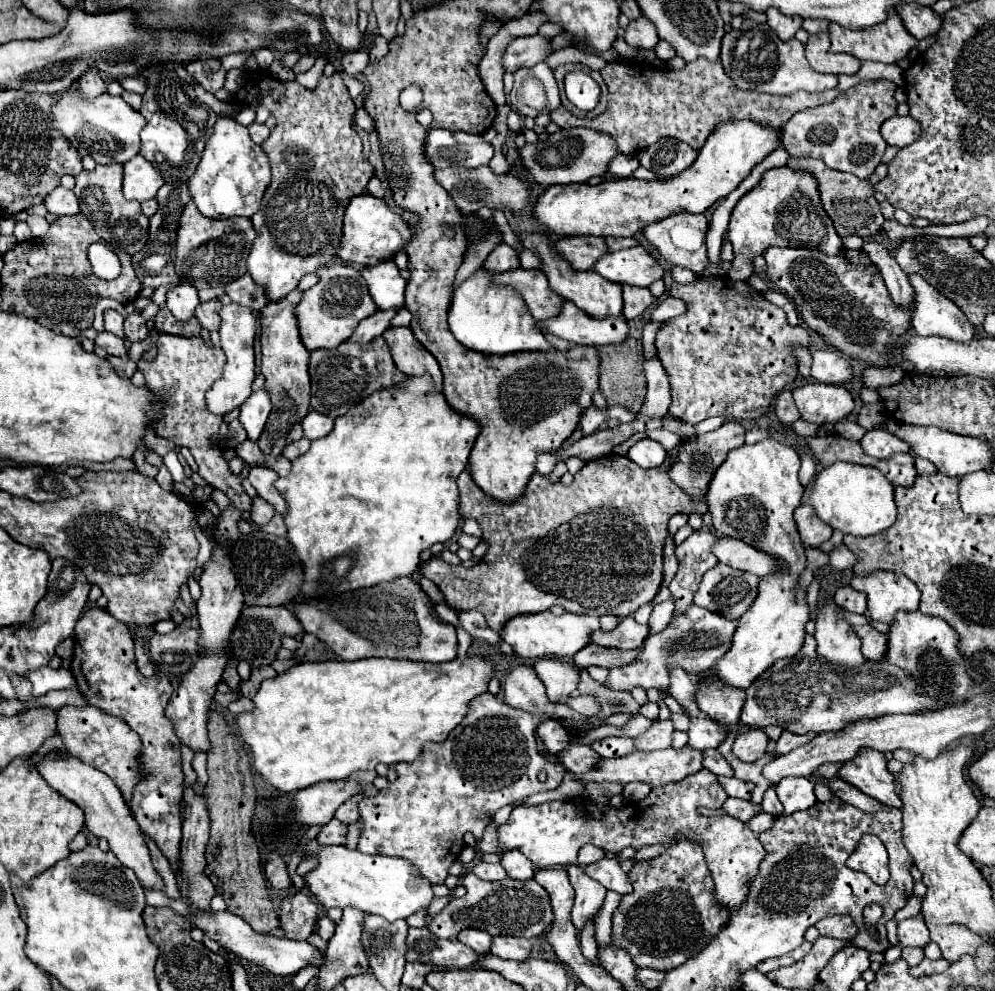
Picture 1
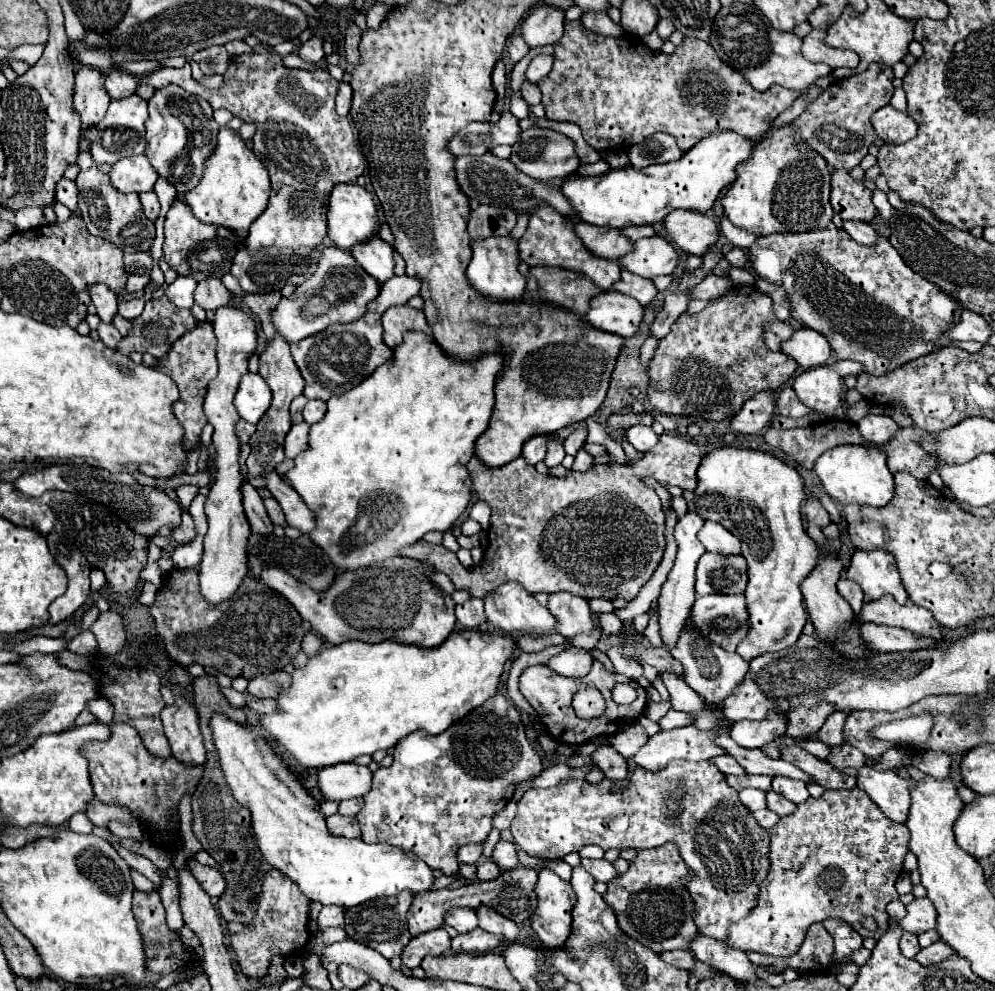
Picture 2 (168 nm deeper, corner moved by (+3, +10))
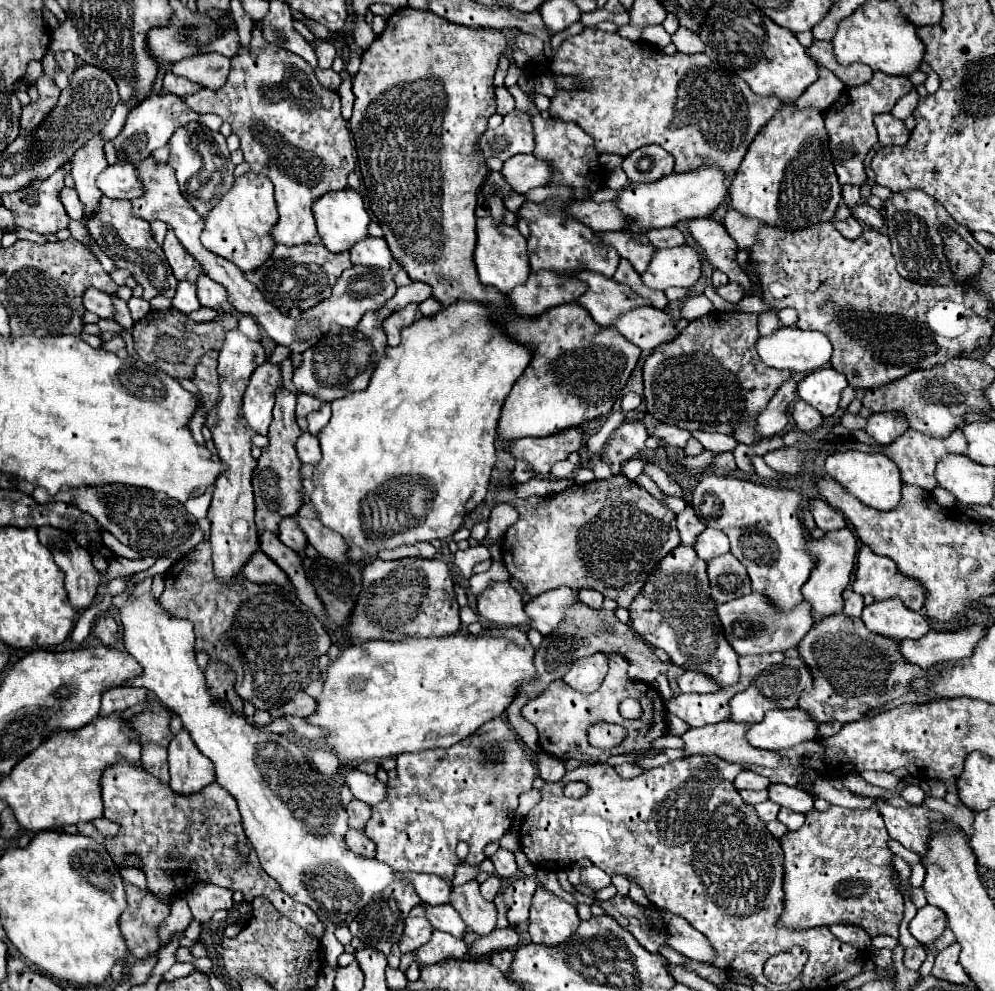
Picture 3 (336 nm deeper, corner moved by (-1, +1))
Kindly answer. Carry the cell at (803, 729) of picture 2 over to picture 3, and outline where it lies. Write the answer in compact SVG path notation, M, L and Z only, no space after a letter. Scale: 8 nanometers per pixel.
M840 613L820 619L798 643L798 653L814 677L812 689L802 693L798 707L808 711L816 723L852 723L864 717L870 709L878 709L892 699L906 695L914 677L946 667L946 663L932 665L930 669L910 665L902 653L898 653L898 645L900 643L890 637L868 631L858 617L846 617Z

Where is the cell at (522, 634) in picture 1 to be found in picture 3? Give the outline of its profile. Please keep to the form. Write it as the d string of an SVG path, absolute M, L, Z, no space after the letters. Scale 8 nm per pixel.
M492 581L478 595L478 613L500 627L522 627L530 621L524 613L520 593L508 581Z

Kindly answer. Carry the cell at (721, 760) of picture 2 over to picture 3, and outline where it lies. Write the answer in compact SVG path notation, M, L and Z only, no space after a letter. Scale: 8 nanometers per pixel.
M742 771L742 773L736 777L734 785L736 785L738 791L740 791L740 789L754 789L754 791L760 791L760 789L766 789L766 787L770 785L770 781L768 781L766 777L762 777L762 775L754 773L754 771Z

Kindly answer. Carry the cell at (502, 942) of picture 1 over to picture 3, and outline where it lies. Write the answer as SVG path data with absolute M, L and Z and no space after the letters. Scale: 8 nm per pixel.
M468 881L460 887L454 887L450 899L452 907L460 913L468 929L480 935L492 933L496 927L496 907L480 895L478 881Z

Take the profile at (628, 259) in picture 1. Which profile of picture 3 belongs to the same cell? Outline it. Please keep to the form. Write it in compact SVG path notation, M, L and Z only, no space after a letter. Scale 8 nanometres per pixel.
M682 245L672 249L658 249L646 273L642 273L642 281L650 289L664 291L668 287L692 287L700 275L700 255L690 245Z

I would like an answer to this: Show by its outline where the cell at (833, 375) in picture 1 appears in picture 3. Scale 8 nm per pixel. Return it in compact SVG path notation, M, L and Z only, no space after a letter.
M780 327L778 333L772 333L770 337L760 337L756 345L758 357L768 365L776 369L788 369L788 371L804 371L812 373L820 367L826 367L830 363L832 345L826 335L818 331L802 331L798 327Z

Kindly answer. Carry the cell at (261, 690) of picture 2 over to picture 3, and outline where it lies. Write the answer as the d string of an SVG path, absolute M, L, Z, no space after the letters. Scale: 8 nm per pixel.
M298 693L290 703L286 703L284 707L272 711L272 717L286 717L286 715L298 715L298 717L310 717L310 713L314 713L316 709L316 699L312 699L306 693Z

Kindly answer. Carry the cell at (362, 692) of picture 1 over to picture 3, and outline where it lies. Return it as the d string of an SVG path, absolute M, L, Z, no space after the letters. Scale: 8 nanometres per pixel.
M502 629L502 637L456 633L448 637L434 637L434 639L430 637L430 639L404 639L404 641L364 641L360 645L350 645L348 649L344 649L342 655L328 667L326 679L324 679L324 691L318 699L318 709L312 717L308 717L308 723L328 729L328 737L326 737L328 749L334 751L340 759L348 759L348 761L358 761L358 759L380 761L386 757L396 757L406 751L426 751L426 749L436 749L436 747L450 747L470 737L486 721L500 717L508 709L508 705L514 701L514 697L518 695L518 687L538 677L532 659L534 659L534 647L528 643L526 633L520 629Z

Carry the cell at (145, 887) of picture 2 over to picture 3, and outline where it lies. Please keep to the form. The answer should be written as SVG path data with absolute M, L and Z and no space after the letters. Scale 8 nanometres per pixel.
M124 867L120 873L122 873L122 877L124 877L126 881L130 881L132 885L138 885L138 887L146 889L146 877L144 877L144 873L142 873L140 869L128 869L128 867Z

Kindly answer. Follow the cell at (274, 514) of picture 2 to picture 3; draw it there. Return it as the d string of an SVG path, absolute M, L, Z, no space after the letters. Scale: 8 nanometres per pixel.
M284 517L284 519L282 519L282 523L280 523L280 535L278 535L278 537L280 537L280 541L282 541L286 547L294 549L296 553L304 551L306 545L308 545L306 535L302 533L302 529L298 527L298 523L296 523L294 517Z

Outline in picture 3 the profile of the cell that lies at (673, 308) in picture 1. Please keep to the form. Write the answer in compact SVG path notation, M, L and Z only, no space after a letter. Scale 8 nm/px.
M728 283L724 287L718 287L716 293L720 297L724 297L726 301L730 301L730 303L740 303L742 297L744 297L744 289L740 285L734 285L734 283Z

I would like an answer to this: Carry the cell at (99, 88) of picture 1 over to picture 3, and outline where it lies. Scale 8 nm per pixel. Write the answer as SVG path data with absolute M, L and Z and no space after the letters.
M94 135L82 149L78 149L70 161L72 167L72 177L76 183L76 191L78 197L84 205L84 219L88 219L90 215L96 213L98 205L100 205L100 189L96 187L96 177L98 173L102 173L108 163L104 157L104 149L102 149L102 141L100 135Z

